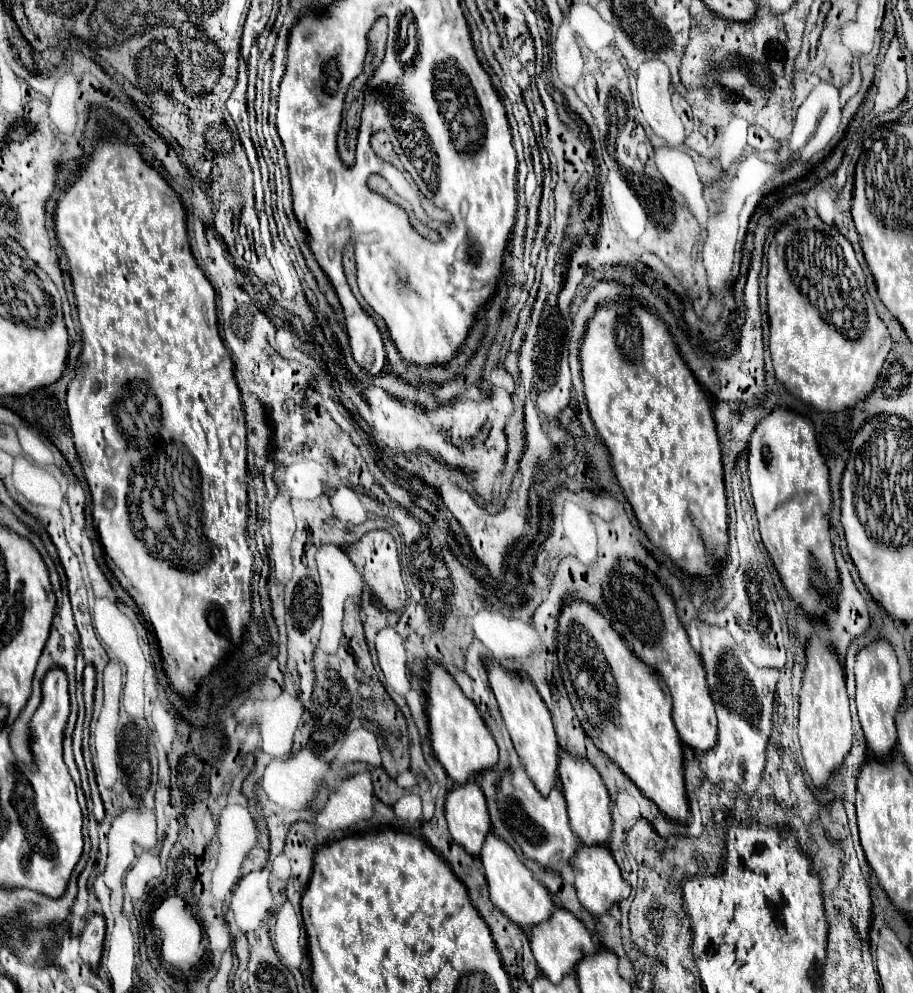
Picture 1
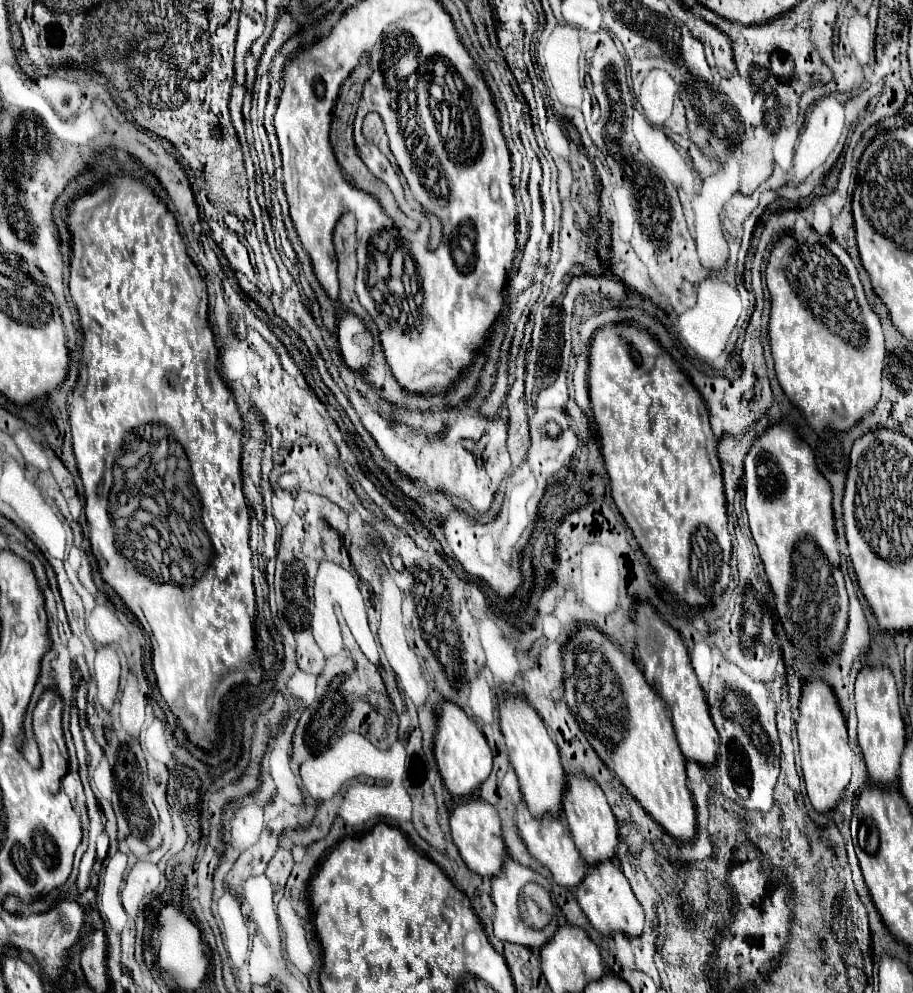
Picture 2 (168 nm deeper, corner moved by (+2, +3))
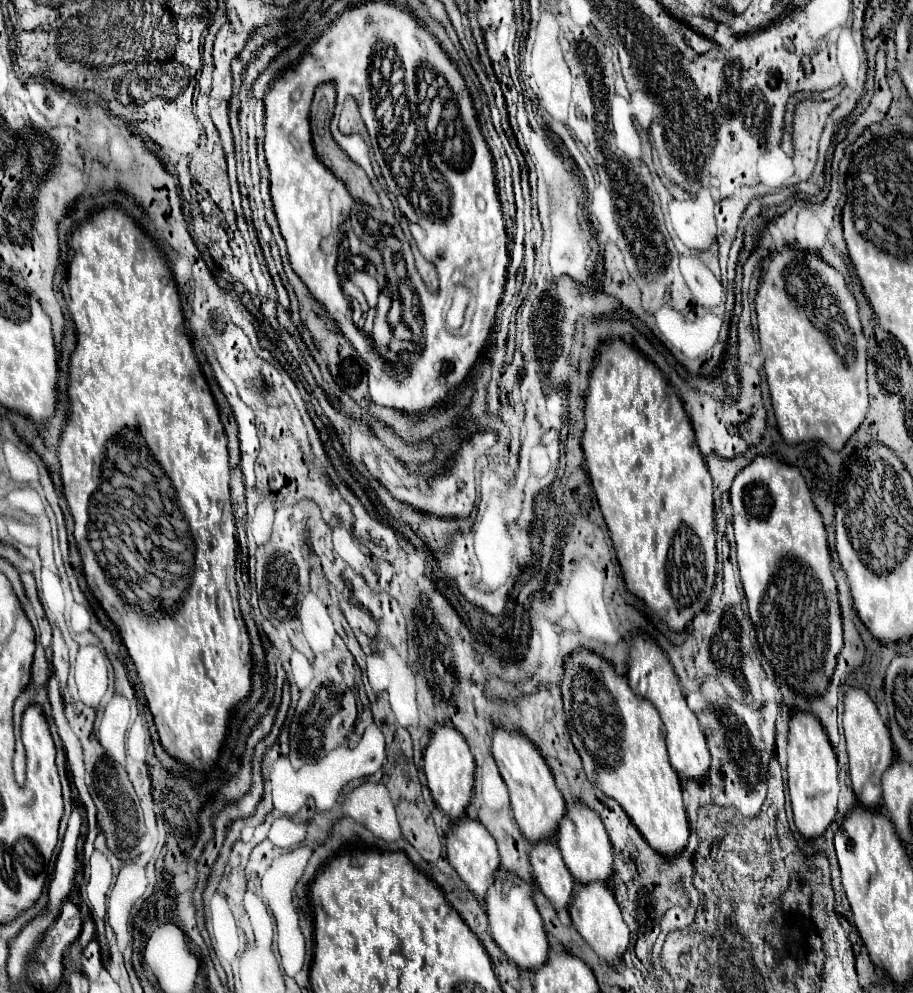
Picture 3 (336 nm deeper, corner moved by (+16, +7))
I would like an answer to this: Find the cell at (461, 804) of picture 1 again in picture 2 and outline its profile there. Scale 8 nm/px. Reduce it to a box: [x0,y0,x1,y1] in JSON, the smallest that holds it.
[450,798,508,878]

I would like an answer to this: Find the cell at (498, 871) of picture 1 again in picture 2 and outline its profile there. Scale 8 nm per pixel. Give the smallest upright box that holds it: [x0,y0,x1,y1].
[492,858,558,950]

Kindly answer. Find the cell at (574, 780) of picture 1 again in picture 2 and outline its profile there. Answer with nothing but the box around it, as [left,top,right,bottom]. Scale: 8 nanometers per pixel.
[564,776,618,866]

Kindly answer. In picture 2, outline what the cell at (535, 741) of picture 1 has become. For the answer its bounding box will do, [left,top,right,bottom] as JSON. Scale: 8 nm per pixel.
[500,696,568,818]

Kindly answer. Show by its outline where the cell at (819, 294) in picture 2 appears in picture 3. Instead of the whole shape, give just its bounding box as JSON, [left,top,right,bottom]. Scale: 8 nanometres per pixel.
[756,246,868,448]

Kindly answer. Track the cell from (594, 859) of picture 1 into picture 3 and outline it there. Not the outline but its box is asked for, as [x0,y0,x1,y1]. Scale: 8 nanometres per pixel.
[568,882,630,964]

